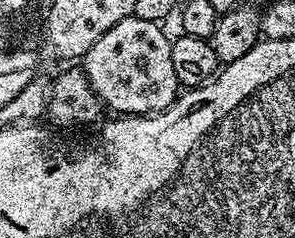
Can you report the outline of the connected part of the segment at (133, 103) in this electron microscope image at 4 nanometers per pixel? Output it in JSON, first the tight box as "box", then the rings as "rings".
{"box":[81,17,181,116],"rings":[[[137,17],[121,20],[121,24],[113,24],[93,48],[84,54],[81,59],[83,75],[89,80],[93,92],[99,97],[100,102],[108,111],[119,116],[142,116],[144,114],[160,114],[168,110],[181,93],[177,80],[177,72],[173,72],[173,52],[171,51],[172,39],[162,30],[159,22],[141,20]]]}

